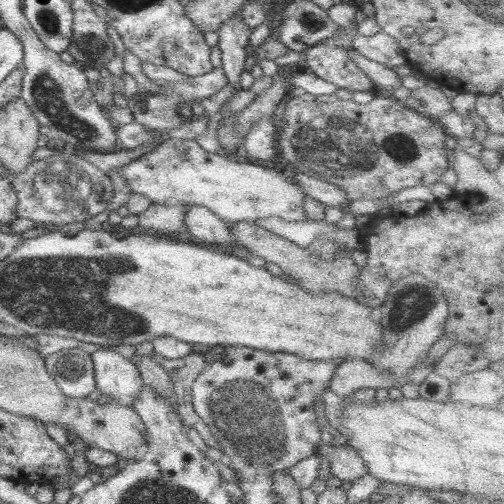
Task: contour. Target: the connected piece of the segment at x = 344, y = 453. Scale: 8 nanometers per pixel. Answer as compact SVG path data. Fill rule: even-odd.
M338 441L331 445L322 442L316 450L316 458L320 462L326 460L331 475L340 482L346 481L352 485L356 479L368 474L368 467L358 451Z

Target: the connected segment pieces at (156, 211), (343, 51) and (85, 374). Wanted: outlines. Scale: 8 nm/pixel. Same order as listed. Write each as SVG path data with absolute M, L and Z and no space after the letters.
M172 202L169 204L151 203L151 205L138 215L137 230L157 236L176 236L187 230L185 223L186 203Z
M341 28L338 36L328 38L322 44L316 44L304 51L304 69L339 86L340 89L375 92L375 86L368 75L351 61L347 51L351 48L352 34Z
M79 347L46 356L45 367L67 397L88 397L97 387L91 355Z

